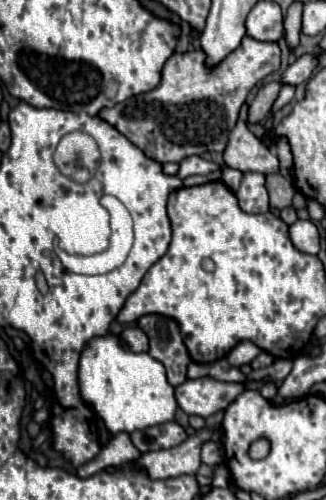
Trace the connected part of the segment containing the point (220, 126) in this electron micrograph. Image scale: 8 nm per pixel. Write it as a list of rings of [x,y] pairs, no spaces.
[[[245,36],[229,56],[219,64],[207,66],[207,54],[193,50],[173,54],[165,68],[159,88],[101,110],[99,118],[119,130],[137,148],[161,164],[181,162],[187,156],[205,152],[223,152],[227,134],[235,126],[239,108],[251,88],[281,64],[281,50],[275,42],[259,42]]]

